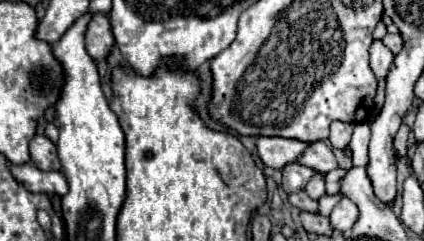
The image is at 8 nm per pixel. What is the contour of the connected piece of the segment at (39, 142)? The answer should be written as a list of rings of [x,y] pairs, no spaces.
[[[34,135],[30,139],[30,157],[32,157],[32,163],[40,171],[52,171],[52,169],[58,171],[60,169],[56,145],[46,135]]]

